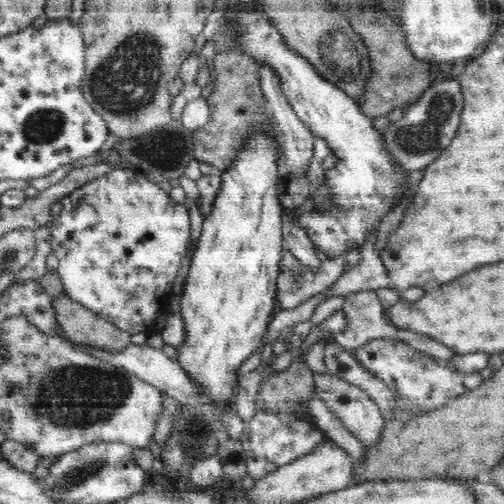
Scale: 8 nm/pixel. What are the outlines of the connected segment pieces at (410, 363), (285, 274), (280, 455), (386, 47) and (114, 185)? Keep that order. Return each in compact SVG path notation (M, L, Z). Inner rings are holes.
M379 338L370 340L370 342L359 346L357 349L351 351L351 353L355 355L356 360L364 368L367 368L374 376L382 379L386 385L394 391L397 410L407 411L412 414L412 416L424 416L425 414L428 414L428 412L442 408L453 398L474 390L483 383L479 372L464 373L458 371L456 367L452 367L452 365L446 363L445 360L435 359L424 352L408 347L408 344L396 339Z
M283 249L283 255L281 260L281 266L283 269L278 275L277 287L276 287L276 300L278 300L278 306L282 309L290 310L290 308L296 308L298 304L308 300L316 294L324 293L330 289L332 284L338 280L344 273L344 256L332 256L329 259L322 261L320 266L315 270L304 267L296 256L292 255L288 249Z
M255 412L247 422L239 441L244 447L247 458L247 473L255 480L261 479L269 472L303 457L323 443L326 435L319 428L314 428L312 415L296 418L294 414L284 412Z
M358 13L346 15L348 23L364 45L371 57L371 76L357 105L369 118L388 116L395 109L412 106L428 87L436 82L445 82L452 75L452 62L433 63L415 58L409 50L403 26L398 20L385 14Z
M116 169L110 171L104 176L90 180L86 185L76 188L74 192L59 198L62 204L62 210L59 217L54 221L51 227L51 252L58 257L59 265L56 269L63 284L64 295L71 298L74 302L84 305L86 308L95 312L98 316L106 319L114 327L121 329L123 332L138 334L155 324L156 318L160 311L166 307L166 302L173 294L172 284L180 264L186 256L188 245L190 243L190 219L188 218L188 207L182 203L176 203L164 190L154 182L148 180L147 173L138 172L133 169Z

